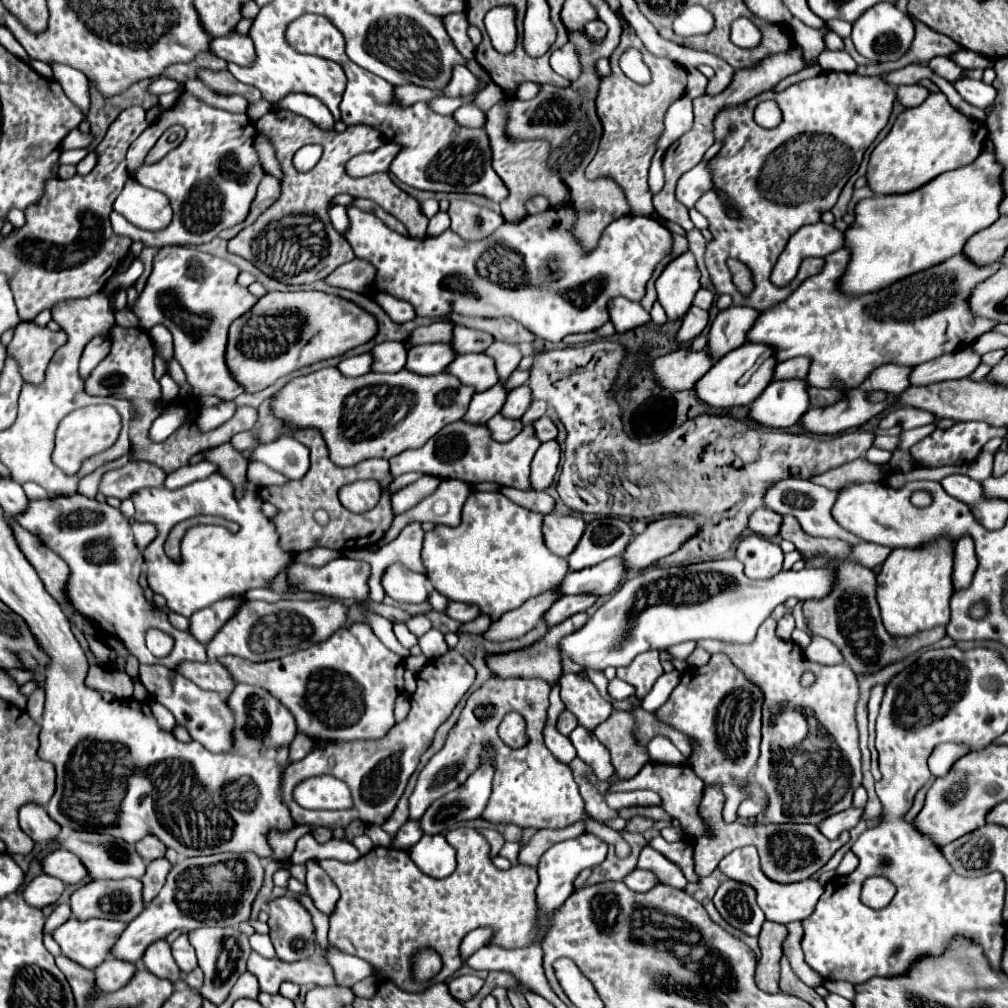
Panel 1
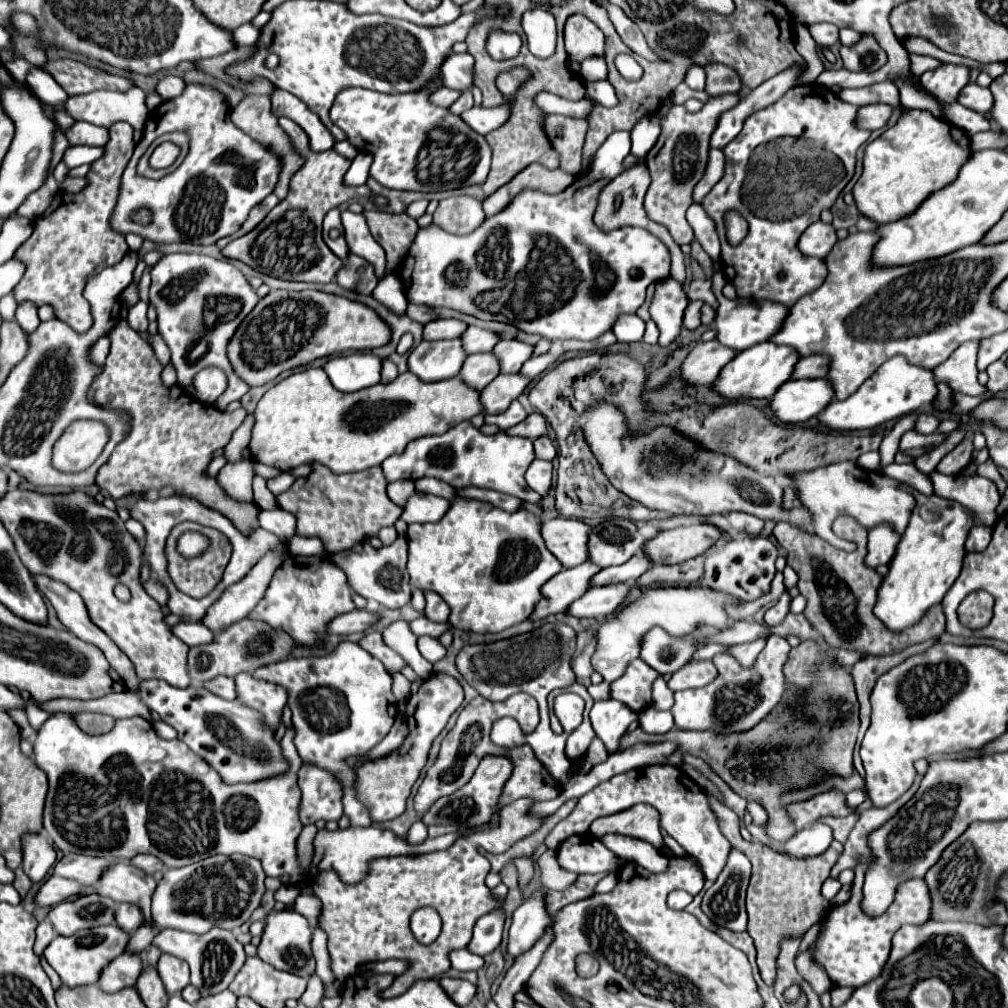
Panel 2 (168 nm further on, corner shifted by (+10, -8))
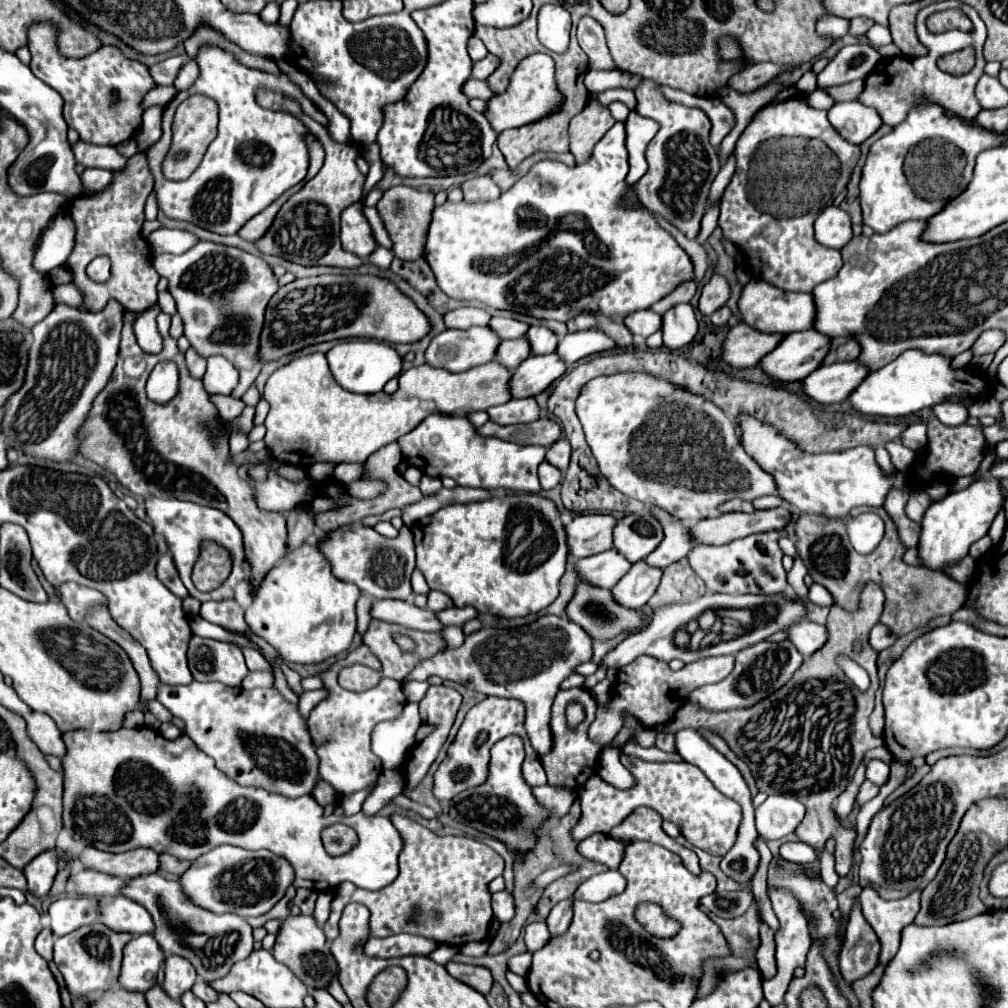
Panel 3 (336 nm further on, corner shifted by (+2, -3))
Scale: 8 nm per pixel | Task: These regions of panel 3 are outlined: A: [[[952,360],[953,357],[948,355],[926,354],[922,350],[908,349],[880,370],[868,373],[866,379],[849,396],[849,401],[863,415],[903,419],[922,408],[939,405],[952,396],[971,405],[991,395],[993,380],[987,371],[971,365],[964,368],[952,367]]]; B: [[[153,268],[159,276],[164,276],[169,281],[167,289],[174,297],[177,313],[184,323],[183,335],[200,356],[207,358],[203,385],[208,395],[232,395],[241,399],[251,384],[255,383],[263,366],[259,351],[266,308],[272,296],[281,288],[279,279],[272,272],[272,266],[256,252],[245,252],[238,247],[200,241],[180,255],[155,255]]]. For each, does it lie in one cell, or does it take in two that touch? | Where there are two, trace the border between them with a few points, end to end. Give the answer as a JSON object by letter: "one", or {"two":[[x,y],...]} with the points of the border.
{"A":"one","B":{"two":[[207,358],[210,355],[223,354],[235,367],[238,382],[232,394]]}}

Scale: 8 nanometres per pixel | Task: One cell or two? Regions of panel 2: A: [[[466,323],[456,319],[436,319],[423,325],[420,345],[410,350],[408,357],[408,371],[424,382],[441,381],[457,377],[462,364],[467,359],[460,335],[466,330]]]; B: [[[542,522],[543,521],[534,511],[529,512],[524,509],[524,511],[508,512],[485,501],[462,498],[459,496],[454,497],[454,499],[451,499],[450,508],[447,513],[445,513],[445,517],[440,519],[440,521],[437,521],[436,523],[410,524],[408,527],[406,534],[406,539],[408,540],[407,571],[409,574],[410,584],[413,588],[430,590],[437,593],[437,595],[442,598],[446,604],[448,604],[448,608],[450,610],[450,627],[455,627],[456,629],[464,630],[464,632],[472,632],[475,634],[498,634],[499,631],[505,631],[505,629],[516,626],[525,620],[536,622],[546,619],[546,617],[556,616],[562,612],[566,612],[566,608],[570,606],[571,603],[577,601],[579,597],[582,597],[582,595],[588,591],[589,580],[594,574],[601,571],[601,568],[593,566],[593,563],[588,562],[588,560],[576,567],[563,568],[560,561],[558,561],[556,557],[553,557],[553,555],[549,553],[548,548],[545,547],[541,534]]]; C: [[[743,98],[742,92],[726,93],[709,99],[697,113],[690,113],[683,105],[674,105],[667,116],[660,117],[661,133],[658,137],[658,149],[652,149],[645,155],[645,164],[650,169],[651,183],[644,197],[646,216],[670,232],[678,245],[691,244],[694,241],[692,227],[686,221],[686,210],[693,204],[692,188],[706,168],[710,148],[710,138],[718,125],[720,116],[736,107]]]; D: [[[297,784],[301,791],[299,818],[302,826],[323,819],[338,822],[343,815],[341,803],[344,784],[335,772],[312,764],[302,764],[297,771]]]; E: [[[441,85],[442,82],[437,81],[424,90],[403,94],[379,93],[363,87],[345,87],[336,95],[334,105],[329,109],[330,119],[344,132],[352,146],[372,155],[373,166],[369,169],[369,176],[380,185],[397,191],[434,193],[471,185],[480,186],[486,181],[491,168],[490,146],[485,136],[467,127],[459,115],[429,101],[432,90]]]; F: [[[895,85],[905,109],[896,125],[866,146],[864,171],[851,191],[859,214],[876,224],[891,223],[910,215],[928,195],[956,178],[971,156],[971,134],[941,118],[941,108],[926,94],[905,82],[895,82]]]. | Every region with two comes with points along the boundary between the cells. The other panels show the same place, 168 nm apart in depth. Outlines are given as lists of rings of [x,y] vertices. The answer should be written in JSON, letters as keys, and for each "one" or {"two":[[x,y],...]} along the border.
{"A":{"two":[[459,338],[441,339],[423,341]]},"B":{"two":[[562,569],[540,588],[540,596],[527,619]]},"C":"one","D":"one","E":"one","F":{"two":[[905,109],[926,109],[940,118]]}}

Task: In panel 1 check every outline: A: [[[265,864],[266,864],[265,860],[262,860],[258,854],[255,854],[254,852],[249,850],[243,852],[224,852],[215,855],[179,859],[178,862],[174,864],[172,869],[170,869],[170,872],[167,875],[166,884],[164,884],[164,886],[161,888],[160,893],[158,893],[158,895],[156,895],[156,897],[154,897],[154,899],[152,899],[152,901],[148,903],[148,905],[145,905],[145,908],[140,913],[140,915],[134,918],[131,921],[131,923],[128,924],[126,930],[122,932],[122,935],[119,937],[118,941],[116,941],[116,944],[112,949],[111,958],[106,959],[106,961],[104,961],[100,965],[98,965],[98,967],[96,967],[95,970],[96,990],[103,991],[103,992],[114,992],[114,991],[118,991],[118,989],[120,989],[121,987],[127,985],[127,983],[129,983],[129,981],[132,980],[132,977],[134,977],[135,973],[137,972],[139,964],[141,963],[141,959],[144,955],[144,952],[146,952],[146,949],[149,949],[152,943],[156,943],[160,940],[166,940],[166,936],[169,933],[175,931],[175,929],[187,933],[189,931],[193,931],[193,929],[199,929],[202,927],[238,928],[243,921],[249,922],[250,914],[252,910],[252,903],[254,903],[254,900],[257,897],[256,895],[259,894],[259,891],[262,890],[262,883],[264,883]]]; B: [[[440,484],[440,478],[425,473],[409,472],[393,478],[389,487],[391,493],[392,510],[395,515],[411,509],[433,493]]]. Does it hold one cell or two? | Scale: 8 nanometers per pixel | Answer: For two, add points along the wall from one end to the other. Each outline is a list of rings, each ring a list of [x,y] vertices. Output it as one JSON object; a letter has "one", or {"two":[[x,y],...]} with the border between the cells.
{"A":{"two":[[111,958],[121,958],[139,963]]},"B":{"two":[[424,475],[399,487],[391,494]]}}

